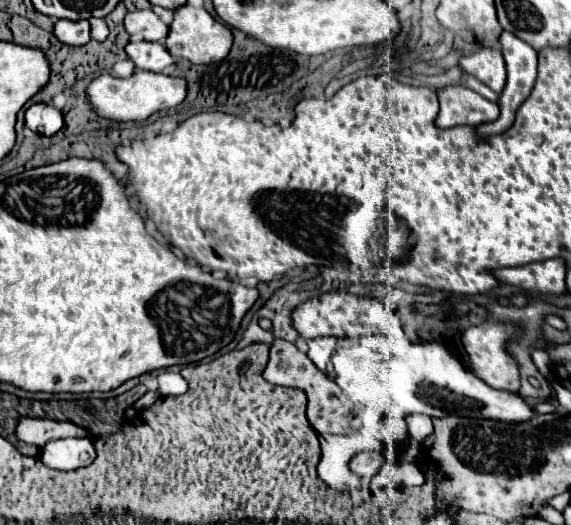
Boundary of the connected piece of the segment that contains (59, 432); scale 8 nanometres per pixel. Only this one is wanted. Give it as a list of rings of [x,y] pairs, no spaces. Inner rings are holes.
[[[22,417],[16,429],[16,435],[26,441],[26,443],[34,443],[38,447],[44,447],[44,443],[52,441],[52,439],[64,439],[64,437],[88,437],[88,431],[74,425],[74,423],[60,423],[60,421],[52,421],[52,419],[30,419],[30,417]]]

